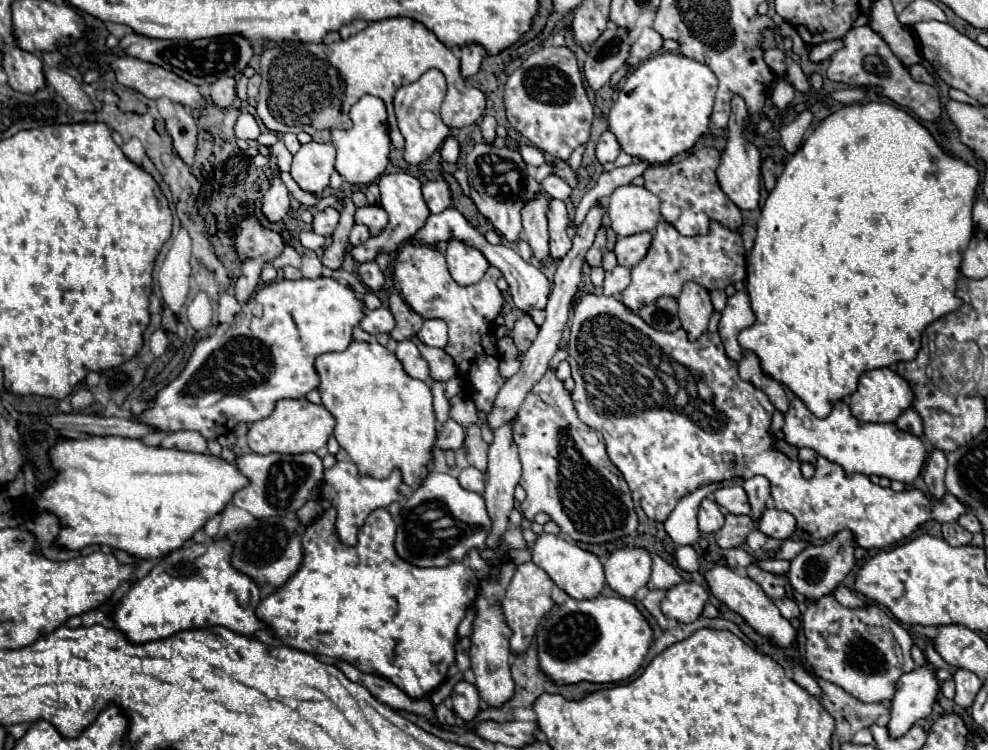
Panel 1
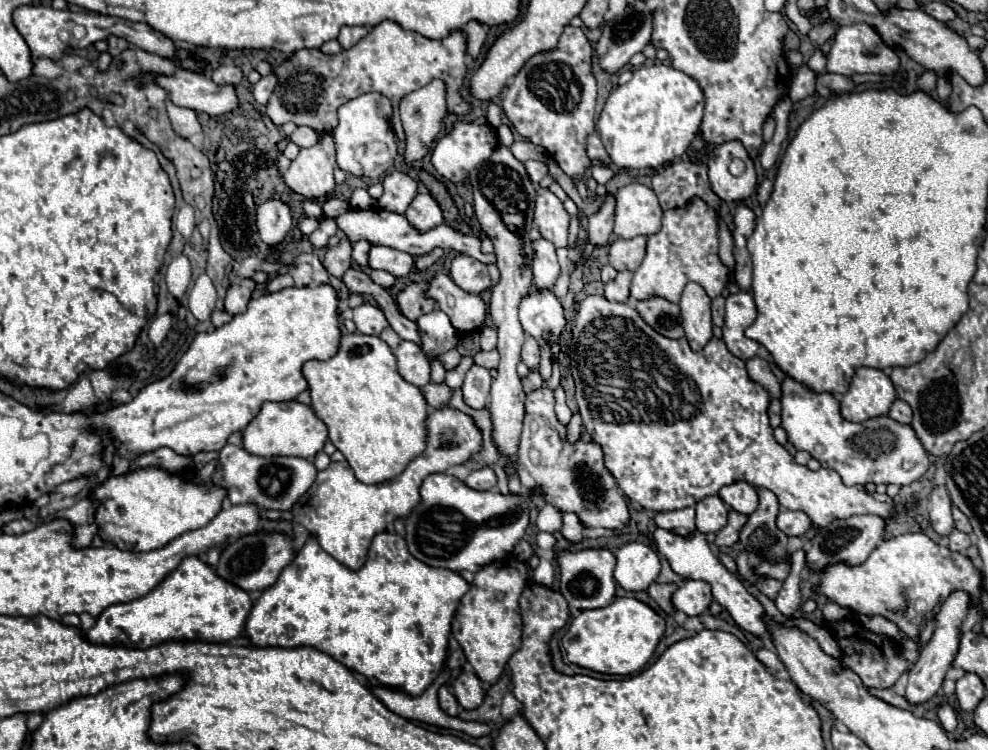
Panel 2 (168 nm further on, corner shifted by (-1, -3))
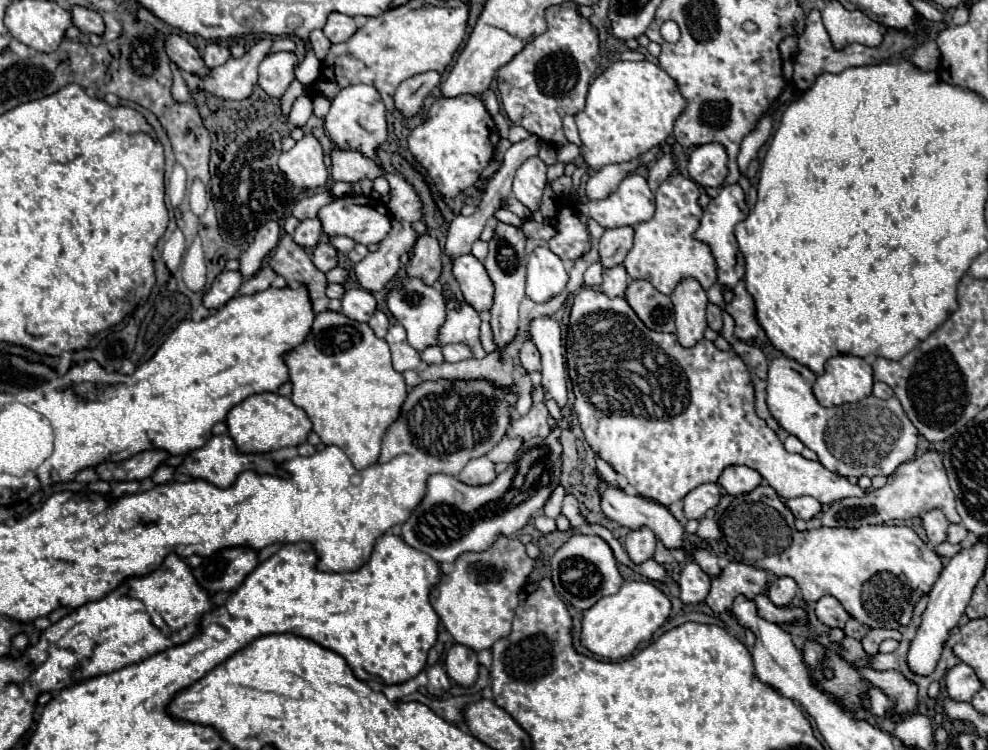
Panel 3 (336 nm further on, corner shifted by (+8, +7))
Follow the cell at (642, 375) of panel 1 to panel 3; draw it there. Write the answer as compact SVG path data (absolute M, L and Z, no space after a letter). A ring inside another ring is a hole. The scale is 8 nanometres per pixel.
M581 288L573 300L567 332L567 368L575 392L575 412L585 440L607 460L615 472L627 476L639 496L669 506L685 498L705 482L717 482L727 466L743 464L761 472L763 480L783 498L809 494L821 504L831 504L849 496L865 496L845 476L829 472L821 462L789 454L777 434L755 414L753 382L743 360L733 352L721 352L713 342L703 340L693 348L681 348L675 334L649 330L631 310L625 298L607 298L595 288ZM653 358L669 374L653 374Z

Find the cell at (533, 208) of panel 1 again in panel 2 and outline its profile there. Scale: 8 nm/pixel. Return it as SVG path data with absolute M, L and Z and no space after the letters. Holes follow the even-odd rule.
M546 238L534 240L532 248L534 248L534 284L538 288L552 290L556 278L560 276L556 248Z

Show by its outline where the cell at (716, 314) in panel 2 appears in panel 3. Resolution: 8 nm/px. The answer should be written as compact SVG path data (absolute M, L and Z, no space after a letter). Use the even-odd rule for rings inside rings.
M715 304L707 306L707 322L709 322L711 330L721 332L721 328L723 328L723 316L721 316L721 308L719 306L715 306Z

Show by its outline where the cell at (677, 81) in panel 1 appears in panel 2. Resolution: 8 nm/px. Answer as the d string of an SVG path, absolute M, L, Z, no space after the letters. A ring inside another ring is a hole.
M650 64L634 70L630 82L608 96L598 118L598 132L616 166L630 170L658 168L688 150L700 130L702 112L704 92L694 78L666 64ZM636 114L642 114L648 124L636 124Z

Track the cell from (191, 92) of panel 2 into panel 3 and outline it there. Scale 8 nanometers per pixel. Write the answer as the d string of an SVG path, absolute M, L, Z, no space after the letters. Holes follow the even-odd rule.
M263 38L263 40L255 42L243 58L229 58L223 66L213 68L211 74L203 80L201 88L215 94L215 96L227 98L227 100L245 100L245 98L249 98L253 94L253 86L257 84L257 66L269 54L271 46L273 46L273 40L269 40L269 38Z

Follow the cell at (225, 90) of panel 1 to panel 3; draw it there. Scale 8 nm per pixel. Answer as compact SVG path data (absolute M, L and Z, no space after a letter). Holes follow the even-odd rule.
M209 42L207 48L205 48L205 54L203 54L203 60L209 68L217 68L217 66L225 64L229 58L231 58L229 48L225 48L221 44L215 44L215 42Z

